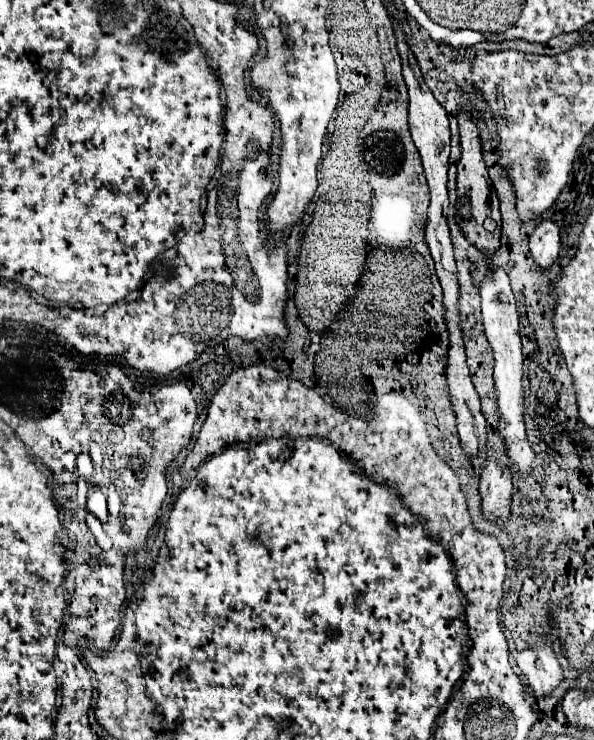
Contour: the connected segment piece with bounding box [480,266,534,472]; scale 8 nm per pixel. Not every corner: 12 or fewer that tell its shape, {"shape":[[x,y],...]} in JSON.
{"shape":[[508,274],[480,284],[482,320],[494,350],[500,424],[510,462],[530,472],[522,412],[518,310]]}

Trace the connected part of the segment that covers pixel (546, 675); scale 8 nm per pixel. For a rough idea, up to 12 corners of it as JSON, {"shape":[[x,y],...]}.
{"shape":[[548,644],[512,654],[534,696],[550,694],[562,668]]}

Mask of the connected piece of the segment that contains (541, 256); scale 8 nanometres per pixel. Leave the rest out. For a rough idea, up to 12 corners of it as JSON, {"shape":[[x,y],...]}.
{"shape":[[542,220],[530,236],[530,254],[540,268],[560,252],[560,228]]}

